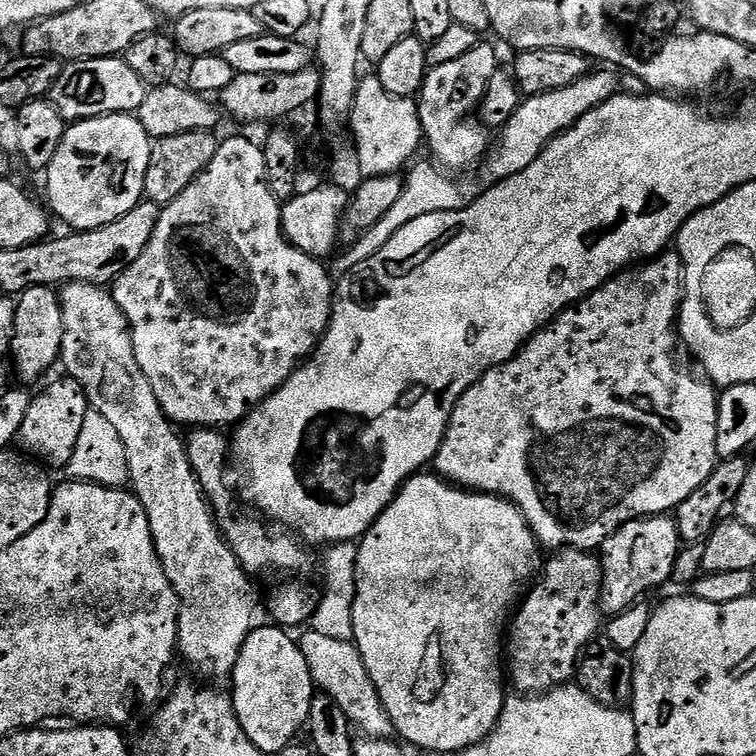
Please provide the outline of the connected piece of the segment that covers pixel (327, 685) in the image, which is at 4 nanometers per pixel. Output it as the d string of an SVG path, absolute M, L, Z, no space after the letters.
M311 630L304 631L299 633L301 636L298 636L298 643L302 650L302 658L306 658L313 685L326 693L348 715L349 725L356 727L357 724L365 737L391 737L394 732L392 719L384 712L380 695L372 685L372 679L368 677L368 671L355 643L352 640L338 642L338 638L329 638Z

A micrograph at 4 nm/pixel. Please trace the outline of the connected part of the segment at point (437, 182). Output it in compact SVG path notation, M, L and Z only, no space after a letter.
M432 162L414 165L409 170L408 176L403 177L401 193L390 206L390 210L387 210L386 214L383 214L382 218L374 223L374 226L370 226L361 238L347 249L349 252L342 253L343 251L341 251L335 257L337 273L348 272L354 266L364 262L366 258L373 256L378 250L382 250L382 246L386 246L386 242L390 242L390 238L394 238L394 234L398 230L402 230L402 226L406 226L406 222L414 222L414 218L422 218L422 214L438 214L461 207L459 186L450 177L443 176L443 174L448 175Z

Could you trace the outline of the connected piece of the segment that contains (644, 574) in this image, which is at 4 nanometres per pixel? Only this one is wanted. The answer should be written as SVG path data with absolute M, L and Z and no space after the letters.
M661 514L631 520L604 539L598 548L600 562L600 606L605 613L619 614L645 599L651 588L672 580L676 555L682 541L676 521L671 515Z

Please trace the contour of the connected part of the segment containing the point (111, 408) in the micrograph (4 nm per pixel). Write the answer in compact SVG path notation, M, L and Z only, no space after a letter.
M74 282L59 289L58 299L64 327L59 363L62 368L64 364L63 371L82 386L88 396L89 409L99 419L110 422L110 426L118 430L118 438L122 438L122 450L126 454L128 467L128 484L142 502L142 510L146 510L150 534L154 538L162 570L174 594L180 599L179 655L184 655L202 675L209 676L212 679L209 681L227 681L238 662L238 654L246 638L254 628L265 623L266 608L262 603L262 596L260 600L252 585L253 577L244 571L244 567L224 541L224 534L220 531L212 505L208 503L200 479L192 469L185 441L176 433L179 431L158 406L158 398L154 398L154 390L150 382L146 382L146 374L142 374L134 358L132 334L128 331L126 318L111 291L99 284Z

